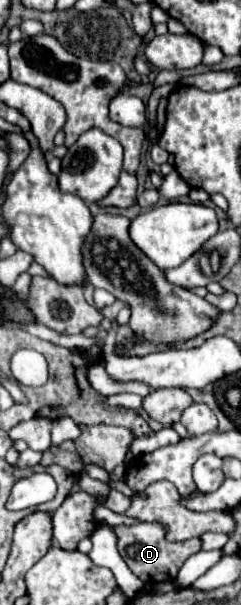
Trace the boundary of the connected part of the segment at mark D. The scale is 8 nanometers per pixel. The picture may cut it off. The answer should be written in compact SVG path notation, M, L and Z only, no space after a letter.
M161 523L119 525L119 527L115 527L115 531L119 535L119 553L121 553L123 561L143 583L175 581L185 559L201 549L201 537L191 537L187 541L169 541L167 527Z

